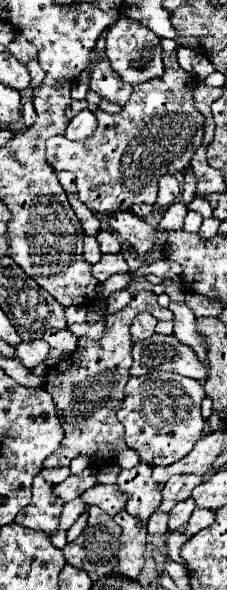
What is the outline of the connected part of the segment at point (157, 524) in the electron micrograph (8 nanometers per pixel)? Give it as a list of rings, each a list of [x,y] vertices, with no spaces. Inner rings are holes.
[[[155,513],[155,515],[151,515],[151,519],[147,521],[147,533],[149,535],[155,535],[155,533],[163,535],[163,533],[167,533],[169,531],[167,529],[167,521],[169,521],[167,513]]]

